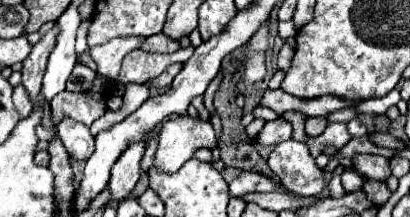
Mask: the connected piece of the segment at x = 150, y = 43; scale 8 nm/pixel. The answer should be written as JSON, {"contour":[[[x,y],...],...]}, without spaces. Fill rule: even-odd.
{"contour":[[[162,32],[147,37],[140,49],[147,52],[173,53],[180,48],[180,44],[164,35]]]}

